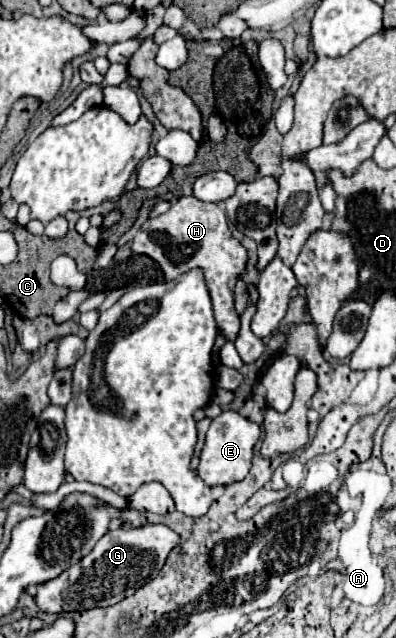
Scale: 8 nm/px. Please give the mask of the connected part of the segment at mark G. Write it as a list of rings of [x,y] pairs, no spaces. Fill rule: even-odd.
[[[145,524],[139,528],[119,526],[115,530],[109,530],[83,560],[69,566],[65,572],[61,572],[61,576],[39,584],[35,602],[43,612],[49,614],[83,612],[97,606],[113,606],[153,580],[163,568],[167,554],[177,544],[179,534],[175,534],[165,524]]]

